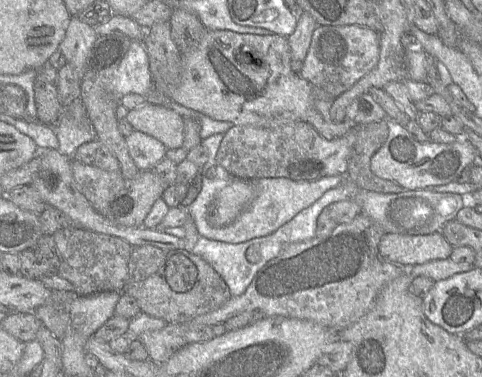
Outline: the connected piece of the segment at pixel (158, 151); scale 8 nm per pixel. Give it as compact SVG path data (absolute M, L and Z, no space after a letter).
M134 130L125 138L129 154L140 171L152 170L166 156L166 146L148 134Z

